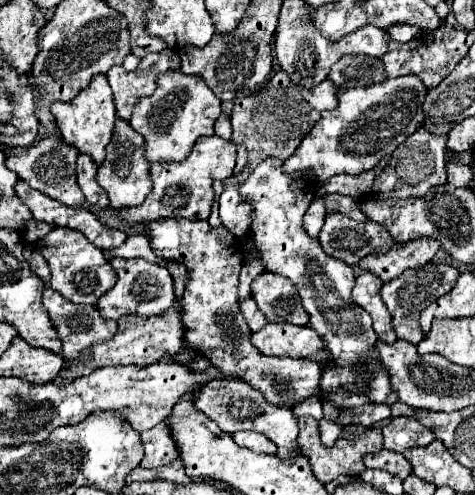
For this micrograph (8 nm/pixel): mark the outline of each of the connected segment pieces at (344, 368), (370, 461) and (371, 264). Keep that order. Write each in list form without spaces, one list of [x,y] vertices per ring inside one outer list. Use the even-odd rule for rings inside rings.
[[[269,157],[253,169],[251,177],[239,187],[239,193],[255,209],[251,237],[261,251],[265,269],[289,277],[299,287],[299,297],[305,311],[309,313],[309,325],[319,333],[319,337],[323,337],[329,367],[321,377],[319,389],[331,393],[347,389],[365,393],[375,405],[393,405],[397,395],[389,383],[387,369],[383,365],[371,365],[377,341],[377,335],[371,327],[371,317],[363,307],[351,303],[355,271],[347,263],[325,255],[325,251],[319,247],[319,241],[311,239],[303,229],[303,215],[315,197],[311,187],[303,181],[291,179],[283,171],[281,159]],[[357,365],[365,365],[365,371],[361,373]]]
[[[381,449],[379,453],[367,453],[363,457],[363,463],[371,469],[383,469],[383,471],[389,471],[391,475],[411,475],[411,463],[395,453],[395,451],[387,451],[387,449]]]
[[[419,237],[419,239],[411,239],[403,245],[393,245],[383,255],[367,255],[359,261],[359,267],[379,275],[387,283],[409,267],[419,267],[419,265],[429,263],[433,259],[433,255],[439,251],[439,247],[441,247],[441,243],[437,239]]]

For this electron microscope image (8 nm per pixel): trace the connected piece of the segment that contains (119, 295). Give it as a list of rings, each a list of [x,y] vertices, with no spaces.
[[[111,259],[113,269],[117,271],[119,279],[111,291],[107,291],[97,307],[103,319],[119,319],[127,311],[135,311],[137,315],[157,315],[159,311],[165,311],[167,307],[173,305],[175,301],[175,291],[173,291],[173,279],[171,273],[157,263],[149,263],[145,259]]]

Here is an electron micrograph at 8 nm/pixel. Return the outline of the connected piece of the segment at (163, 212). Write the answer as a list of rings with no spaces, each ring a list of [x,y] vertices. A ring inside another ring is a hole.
[[[217,135],[203,137],[195,143],[191,155],[183,161],[159,161],[151,165],[153,189],[145,197],[143,205],[121,211],[121,221],[129,225],[139,225],[143,221],[157,221],[163,217],[173,219],[207,219],[213,205],[213,181],[227,179],[233,175],[237,159],[237,147],[231,141],[225,141]]]

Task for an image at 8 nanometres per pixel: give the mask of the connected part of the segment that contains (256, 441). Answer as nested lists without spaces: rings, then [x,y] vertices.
[[[237,431],[233,435],[233,439],[241,447],[247,447],[247,449],[253,449],[253,451],[259,451],[259,453],[271,453],[271,455],[275,455],[275,451],[277,451],[277,447],[275,447],[273,441],[269,441],[265,435],[255,433],[255,431]]]

